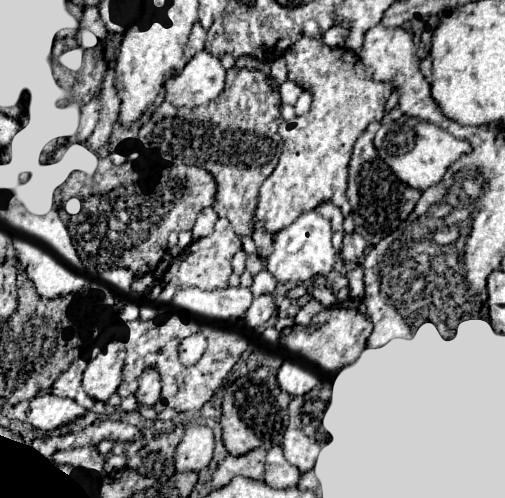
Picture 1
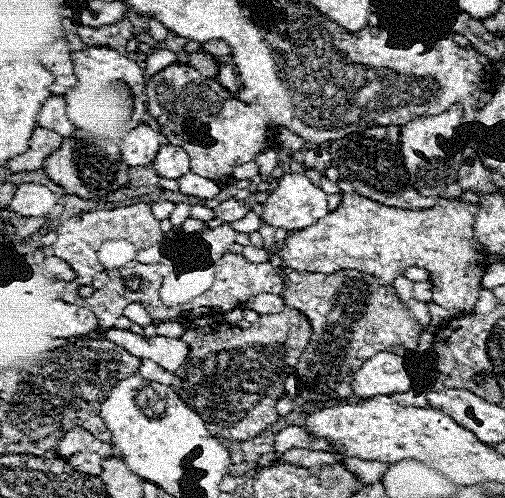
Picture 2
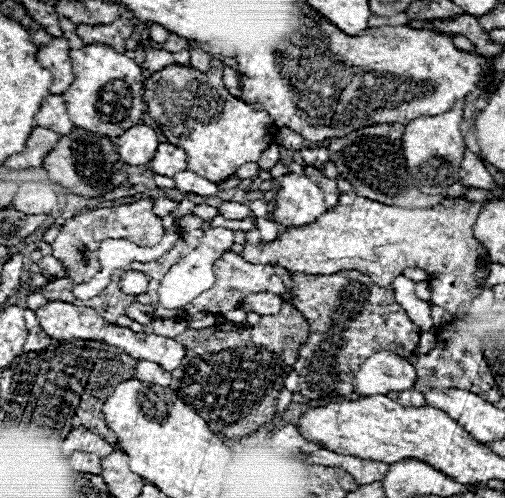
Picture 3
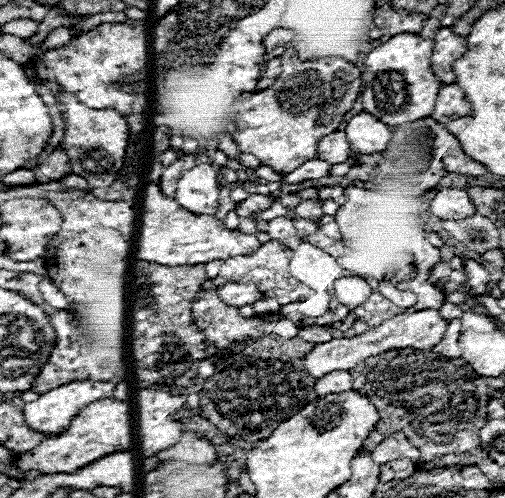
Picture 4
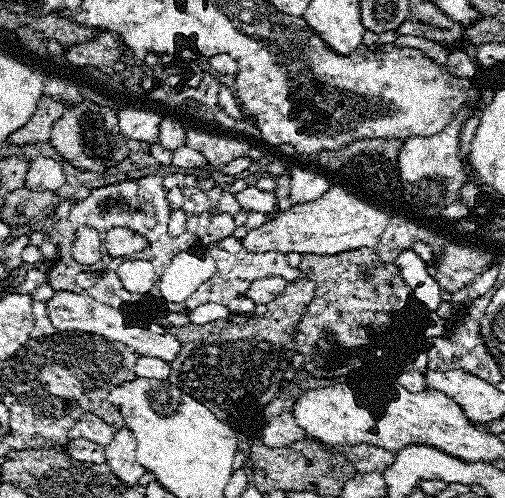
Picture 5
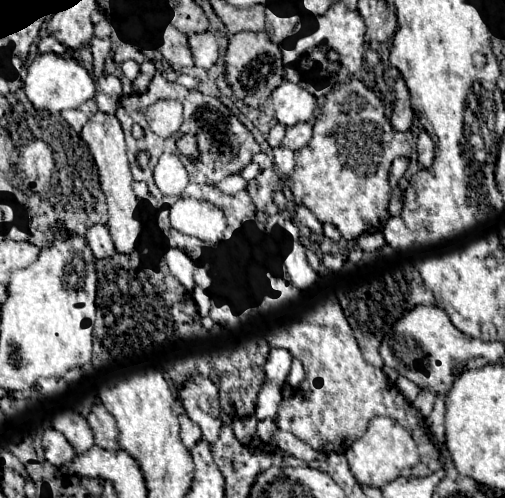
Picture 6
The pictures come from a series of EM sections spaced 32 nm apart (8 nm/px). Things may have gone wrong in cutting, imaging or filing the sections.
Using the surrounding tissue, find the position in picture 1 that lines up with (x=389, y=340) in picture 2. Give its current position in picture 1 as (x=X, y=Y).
(x=233, y=95)

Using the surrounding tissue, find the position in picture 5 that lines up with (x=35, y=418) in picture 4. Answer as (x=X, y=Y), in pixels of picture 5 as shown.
(x=501, y=409)

